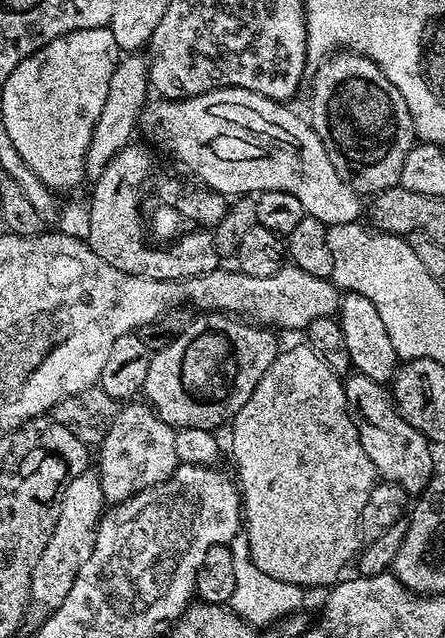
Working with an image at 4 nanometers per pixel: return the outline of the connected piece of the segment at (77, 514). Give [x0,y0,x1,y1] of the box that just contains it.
[30,468,104,612]

